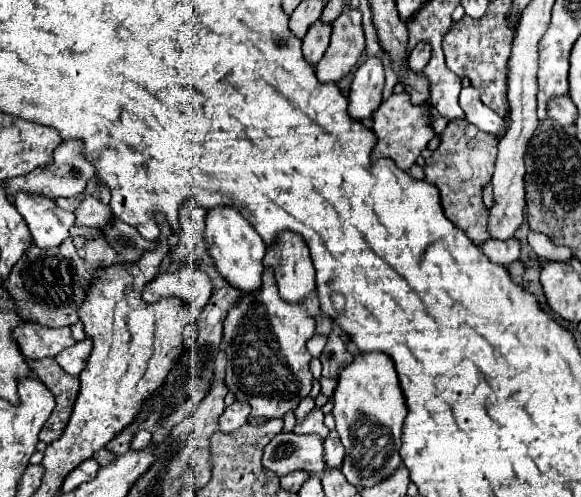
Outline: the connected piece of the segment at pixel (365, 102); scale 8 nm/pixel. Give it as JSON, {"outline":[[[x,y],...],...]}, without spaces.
{"outline":[[[368,57],[354,73],[348,93],[348,115],[356,121],[368,121],[382,103],[384,67],[376,57]]]}

